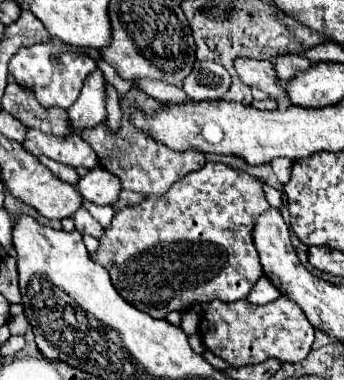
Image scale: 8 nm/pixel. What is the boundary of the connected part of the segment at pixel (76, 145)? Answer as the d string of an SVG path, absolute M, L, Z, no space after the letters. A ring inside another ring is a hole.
M28 129L22 147L34 157L46 155L70 167L94 168L100 165L98 157L94 155L94 149L82 139L60 139L56 135L46 135L42 131Z

